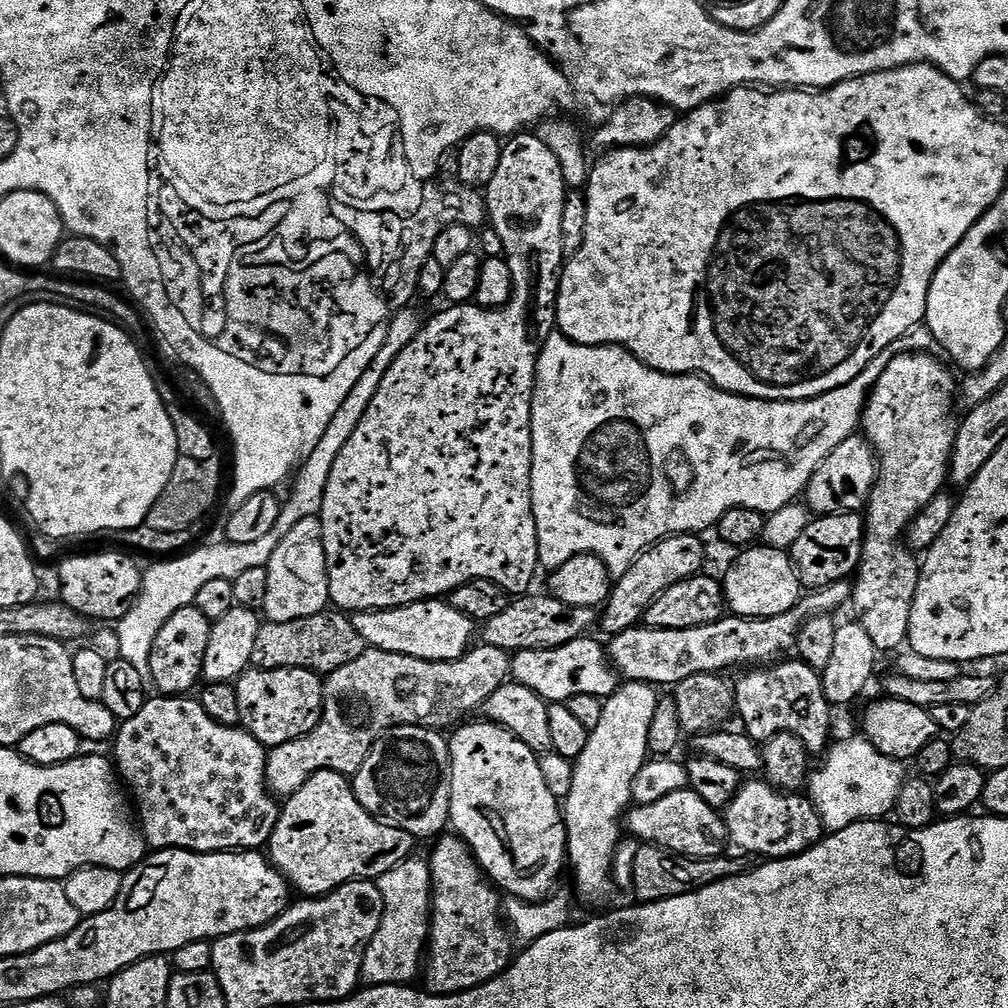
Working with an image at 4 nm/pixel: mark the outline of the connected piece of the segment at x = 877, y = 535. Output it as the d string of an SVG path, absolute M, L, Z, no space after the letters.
M908 352L905 356L892 356L888 361L888 365L882 370L882 374L878 378L878 382L872 391L868 393L868 403L864 405L864 415L862 417L862 435L869 444L872 445L873 452L878 457L878 471L876 474L876 484L872 488L872 493L866 505L866 527L864 530L864 555L860 557L860 567L854 573L854 587L852 589L851 607L856 607L858 622L870 634L870 638L874 642L874 646L881 653L892 652L895 648L903 649L908 639L908 627L910 626L910 616L912 614L912 603L914 602L914 594L918 590L918 582L920 581L920 565L921 561L910 551L904 539L908 527L912 525L912 519L925 508L926 505L934 499L935 496L941 495L945 491L944 480L949 479L950 465L952 462L952 451L954 450L954 442L956 441L956 430L958 427L958 416L952 413L952 399L958 396L958 380L955 380L938 361L932 356L927 356L924 352Z

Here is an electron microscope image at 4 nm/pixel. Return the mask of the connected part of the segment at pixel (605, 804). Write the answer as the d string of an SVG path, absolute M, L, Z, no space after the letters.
M643 682L621 683L616 693L603 701L602 718L598 726L591 728L586 748L574 760L574 786L570 786L570 794L562 800L562 815L568 835L566 860L570 865L570 872L572 868L573 878L576 879L576 892L588 904L596 904L599 900L606 899L612 888L612 859L615 858L616 847L620 844L622 821L633 803L632 783L650 756L647 738L657 699L658 692L653 685Z

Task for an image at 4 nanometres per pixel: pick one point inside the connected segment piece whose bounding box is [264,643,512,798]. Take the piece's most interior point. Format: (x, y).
(379, 691)

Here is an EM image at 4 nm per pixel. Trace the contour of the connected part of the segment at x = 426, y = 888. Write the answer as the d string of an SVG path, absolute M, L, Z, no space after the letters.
M409 858L403 860L394 870L378 877L384 913L382 922L364 955L362 970L363 983L398 984L408 986L417 979L422 968L422 957L426 952L432 911L432 869L429 861Z

